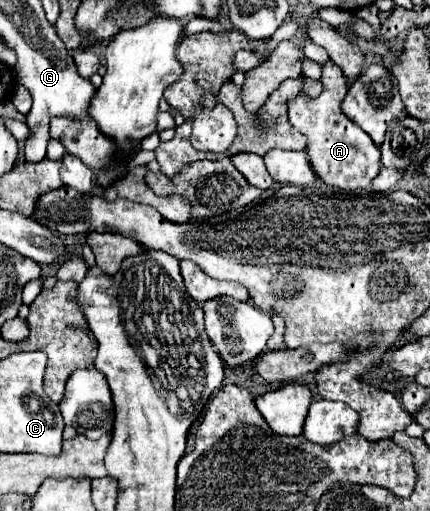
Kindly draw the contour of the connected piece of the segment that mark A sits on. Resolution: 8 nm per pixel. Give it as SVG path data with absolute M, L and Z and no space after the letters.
M326 62L322 66L320 82L324 84L324 90L318 98L298 96L290 100L288 104L290 124L294 124L294 128L298 128L304 136L308 136L306 152L310 156L310 164L314 164L314 170L326 184L338 186L342 190L366 188L382 168L380 148L340 110L340 104L348 92L348 82L340 72L340 68L332 62Z

